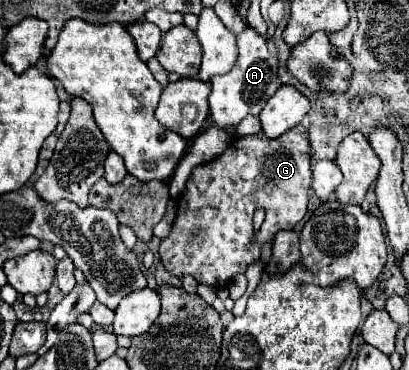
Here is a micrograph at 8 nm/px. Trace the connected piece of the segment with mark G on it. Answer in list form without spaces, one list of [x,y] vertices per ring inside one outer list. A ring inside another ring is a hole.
[[[297,125],[279,139],[269,139],[265,133],[235,139],[223,155],[195,167],[179,199],[175,223],[159,245],[167,271],[175,277],[193,275],[199,283],[217,289],[225,287],[237,273],[245,273],[247,265],[259,259],[265,241],[281,229],[293,229],[307,213],[309,161],[307,129]],[[257,207],[263,207],[267,217],[255,231],[253,213]]]

